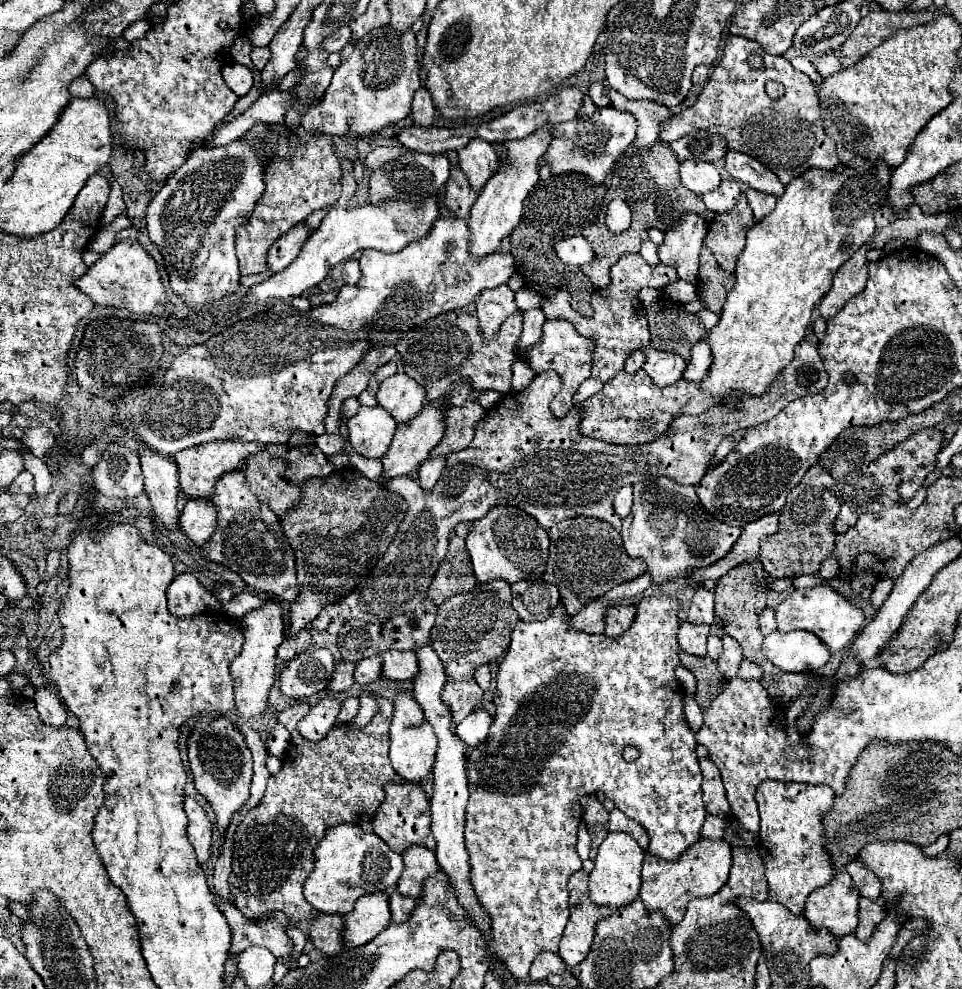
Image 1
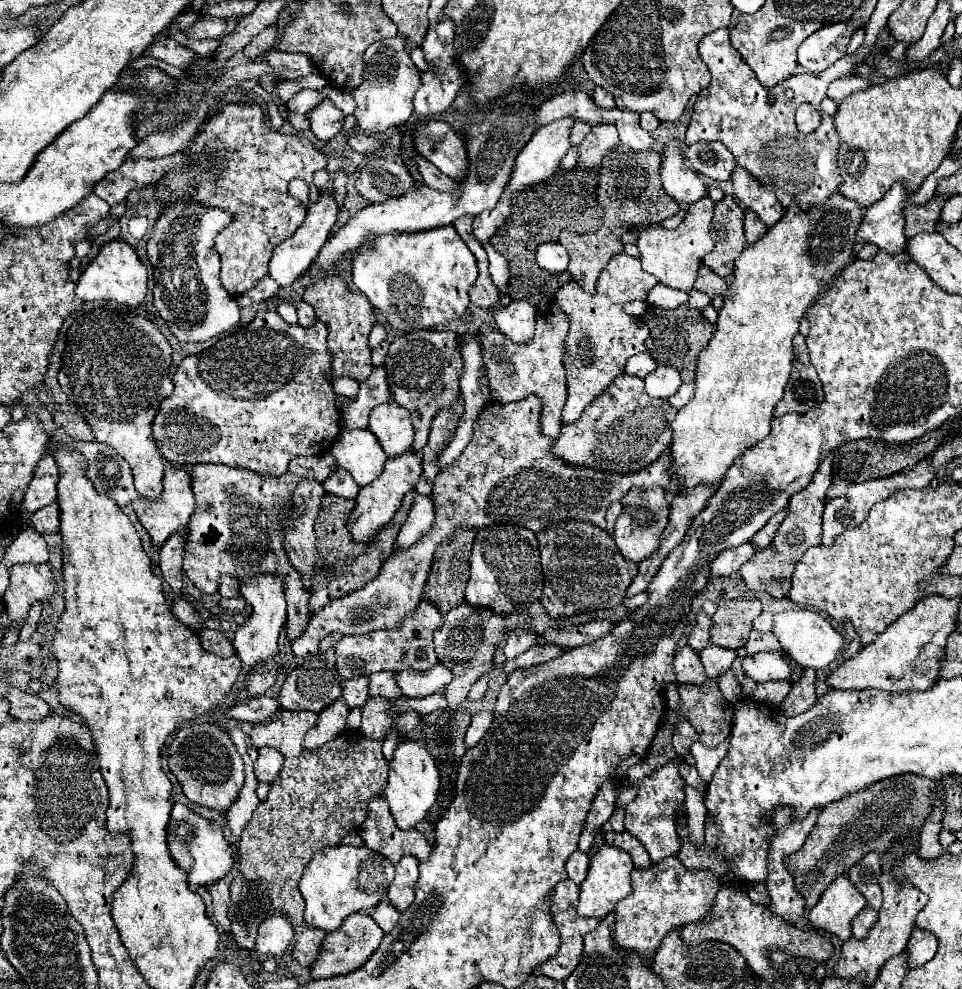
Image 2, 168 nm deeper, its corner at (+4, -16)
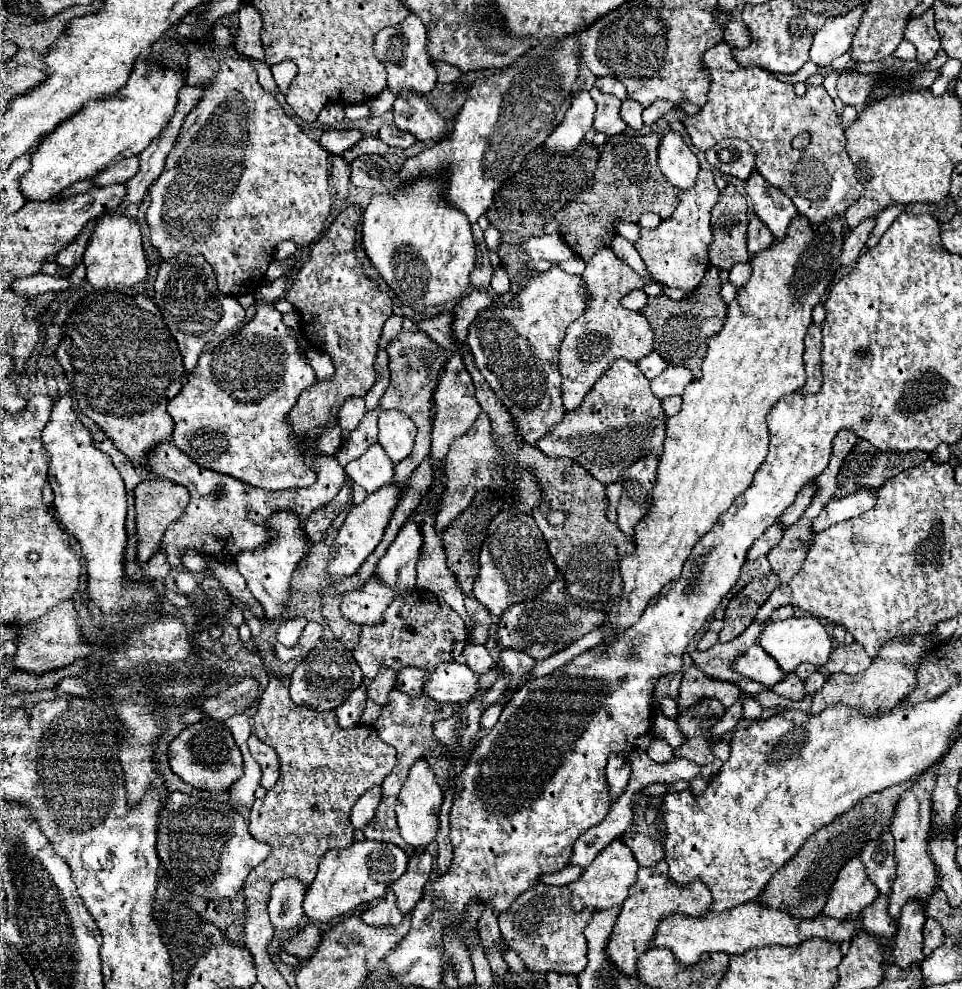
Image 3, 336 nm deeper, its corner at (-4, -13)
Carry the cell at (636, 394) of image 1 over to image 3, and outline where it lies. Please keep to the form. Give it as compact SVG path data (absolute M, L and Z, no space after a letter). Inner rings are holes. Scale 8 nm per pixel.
M617 359L591 387L581 405L565 413L565 417L537 441L537 447L549 457L575 459L575 463L597 481L609 485L619 481L619 473L643 457L643 453L651 449L661 453L665 421L661 399L651 393L651 383L643 377L639 367L631 361Z

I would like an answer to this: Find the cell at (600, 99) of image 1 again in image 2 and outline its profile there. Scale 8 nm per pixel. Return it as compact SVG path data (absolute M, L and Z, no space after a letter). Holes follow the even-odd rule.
M595 88L595 92L593 92L593 102L595 102L599 108L605 108L605 110L609 110L609 108L615 106L613 96L607 94L607 90L603 90L603 88Z

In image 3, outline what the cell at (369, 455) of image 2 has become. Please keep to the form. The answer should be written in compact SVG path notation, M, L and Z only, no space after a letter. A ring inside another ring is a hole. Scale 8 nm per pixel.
M379 443L371 445L359 459L351 461L345 467L345 473L369 495L393 483L393 463L387 453L383 453L383 447Z

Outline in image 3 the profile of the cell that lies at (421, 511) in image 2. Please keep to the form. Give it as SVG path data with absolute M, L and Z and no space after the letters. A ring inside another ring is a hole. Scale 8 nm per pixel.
M407 521L377 563L375 575L399 595L415 591L415 565L419 559L421 543L423 537L419 533L419 527L415 525L415 521Z

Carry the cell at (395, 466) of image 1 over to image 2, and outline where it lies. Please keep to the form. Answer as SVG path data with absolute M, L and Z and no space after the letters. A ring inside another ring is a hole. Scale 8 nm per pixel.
M407 450L399 456L393 456L385 462L385 468L381 472L379 478L375 478L375 482L363 486L357 494L357 508L355 512L351 512L351 520L349 520L349 530L355 536L355 540L369 540L383 524L387 524L395 510L401 506L401 500L407 492L411 492L417 484L417 480L423 474L423 456L421 452L413 452Z

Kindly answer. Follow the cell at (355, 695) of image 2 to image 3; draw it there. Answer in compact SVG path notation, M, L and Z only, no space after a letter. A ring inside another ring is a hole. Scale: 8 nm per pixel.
M379 669L377 677L367 687L367 695L377 705L385 707L389 703L389 693L395 689L395 685L397 685L397 671L393 671L393 669Z

